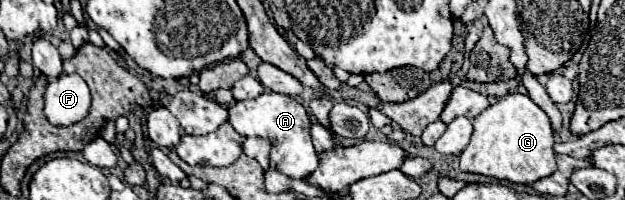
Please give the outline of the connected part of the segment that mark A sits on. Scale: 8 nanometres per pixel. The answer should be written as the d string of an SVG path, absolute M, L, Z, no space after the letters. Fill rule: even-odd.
M262 93L256 99L236 101L228 107L232 127L244 137L268 137L272 139L270 167L290 179L306 179L318 167L318 153L310 141L310 117L306 109L290 95Z

